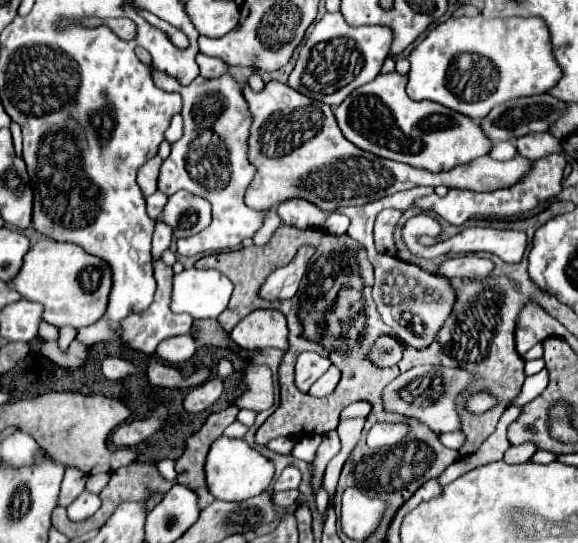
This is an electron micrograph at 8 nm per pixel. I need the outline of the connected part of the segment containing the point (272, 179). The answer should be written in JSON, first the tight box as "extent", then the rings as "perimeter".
{"extent":[242,80,530,212],"perimeter":[[[270,80],[260,92],[254,92],[248,84],[244,84],[242,94],[250,106],[250,114],[254,116],[254,122],[250,124],[248,158],[256,166],[256,174],[246,188],[246,206],[254,210],[270,210],[280,202],[304,198],[316,204],[320,210],[332,212],[344,206],[364,206],[366,202],[374,202],[376,198],[384,198],[414,186],[446,186],[490,192],[512,186],[530,170],[530,160],[522,156],[514,156],[506,162],[482,156],[470,164],[456,166],[450,172],[436,174],[416,170],[408,164],[384,160],[356,148],[342,136],[328,104],[308,98],[292,90],[288,84]]]}

